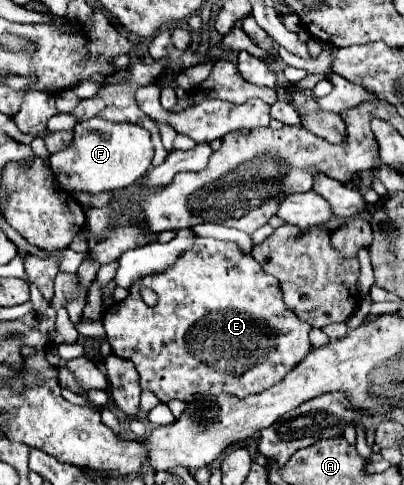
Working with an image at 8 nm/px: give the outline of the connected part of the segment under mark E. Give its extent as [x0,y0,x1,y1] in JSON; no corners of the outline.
[104,237,310,403]

